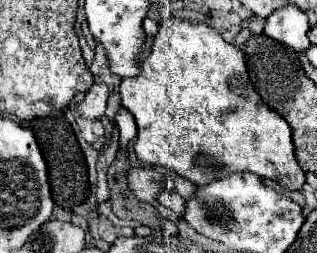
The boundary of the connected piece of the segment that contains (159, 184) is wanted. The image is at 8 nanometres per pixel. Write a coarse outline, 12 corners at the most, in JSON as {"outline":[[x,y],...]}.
{"outline":[[129,168],[127,186],[141,202],[171,188],[157,168]]}

